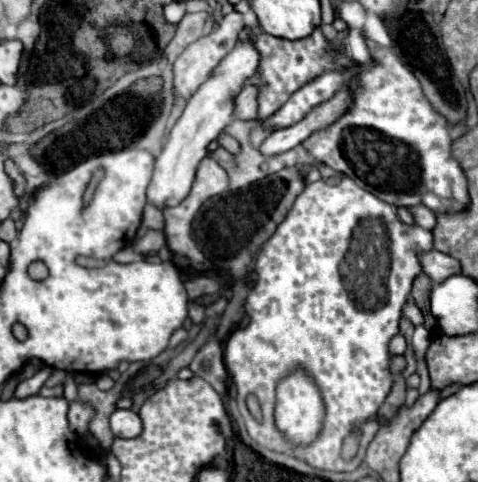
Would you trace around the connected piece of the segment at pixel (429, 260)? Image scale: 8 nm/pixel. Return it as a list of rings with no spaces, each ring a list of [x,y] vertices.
[[[436,249],[432,251],[426,251],[420,255],[420,265],[422,265],[422,271],[434,281],[434,283],[440,283],[456,273],[460,273],[460,263],[446,255],[446,253],[440,253]]]

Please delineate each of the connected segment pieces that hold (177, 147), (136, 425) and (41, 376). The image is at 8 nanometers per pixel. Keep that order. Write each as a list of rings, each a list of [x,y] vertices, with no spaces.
[[[238,43],[214,69],[214,73],[208,77],[206,83],[200,85],[200,89],[190,97],[182,117],[172,127],[168,141],[162,149],[162,153],[156,157],[154,175],[148,185],[148,203],[166,209],[180,205],[194,183],[194,173],[198,163],[208,155],[206,147],[210,141],[214,141],[220,131],[232,121],[232,109],[234,109],[234,95],[242,89],[246,77],[250,77],[258,67],[258,51],[250,43]]]
[[[116,409],[110,417],[110,429],[116,437],[132,439],[142,431],[142,421],[132,409]]]
[[[44,366],[31,378],[25,379],[22,382],[20,381],[15,391],[15,397],[18,397],[19,399],[24,399],[31,395],[37,394],[43,387],[51,373],[52,368]]]

